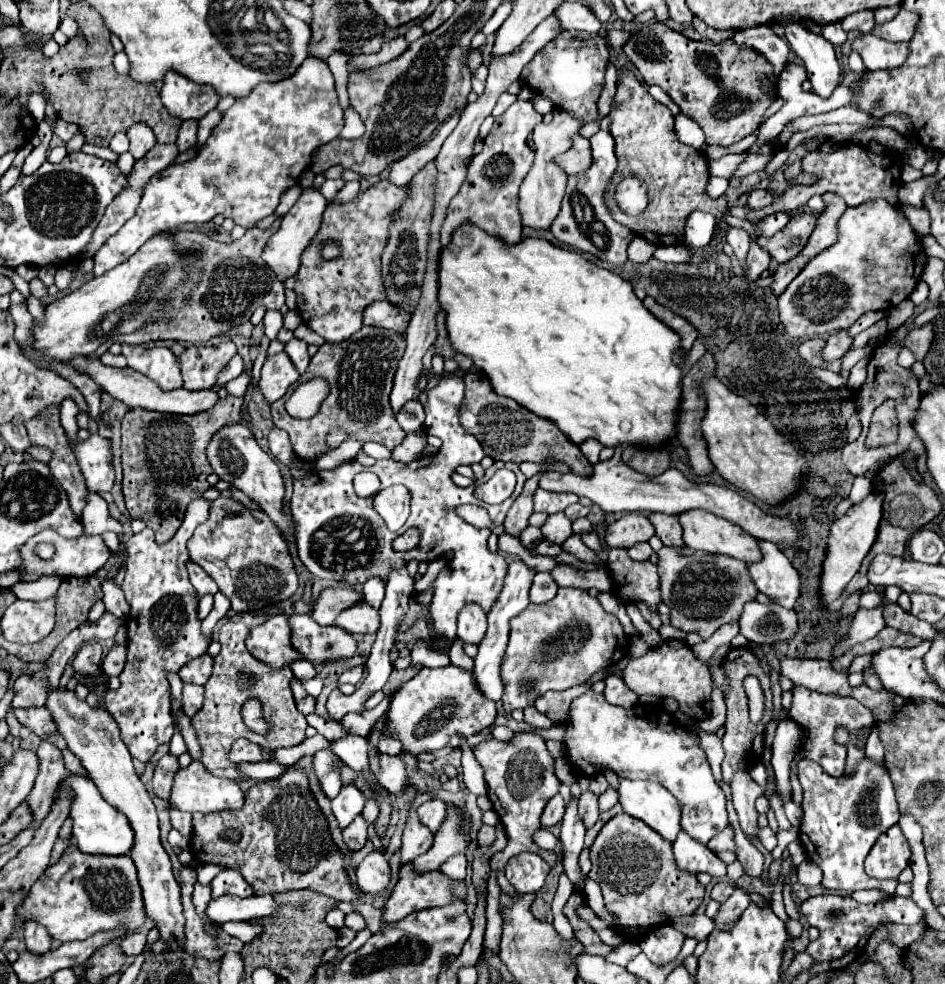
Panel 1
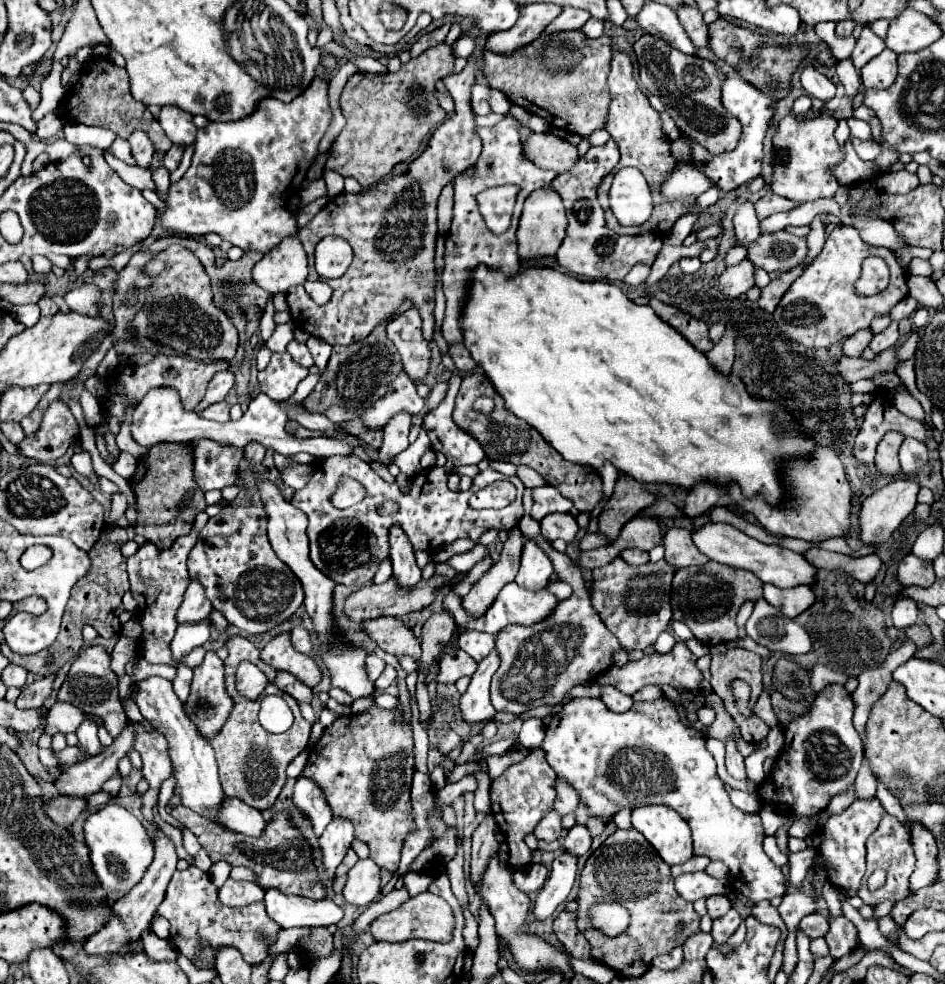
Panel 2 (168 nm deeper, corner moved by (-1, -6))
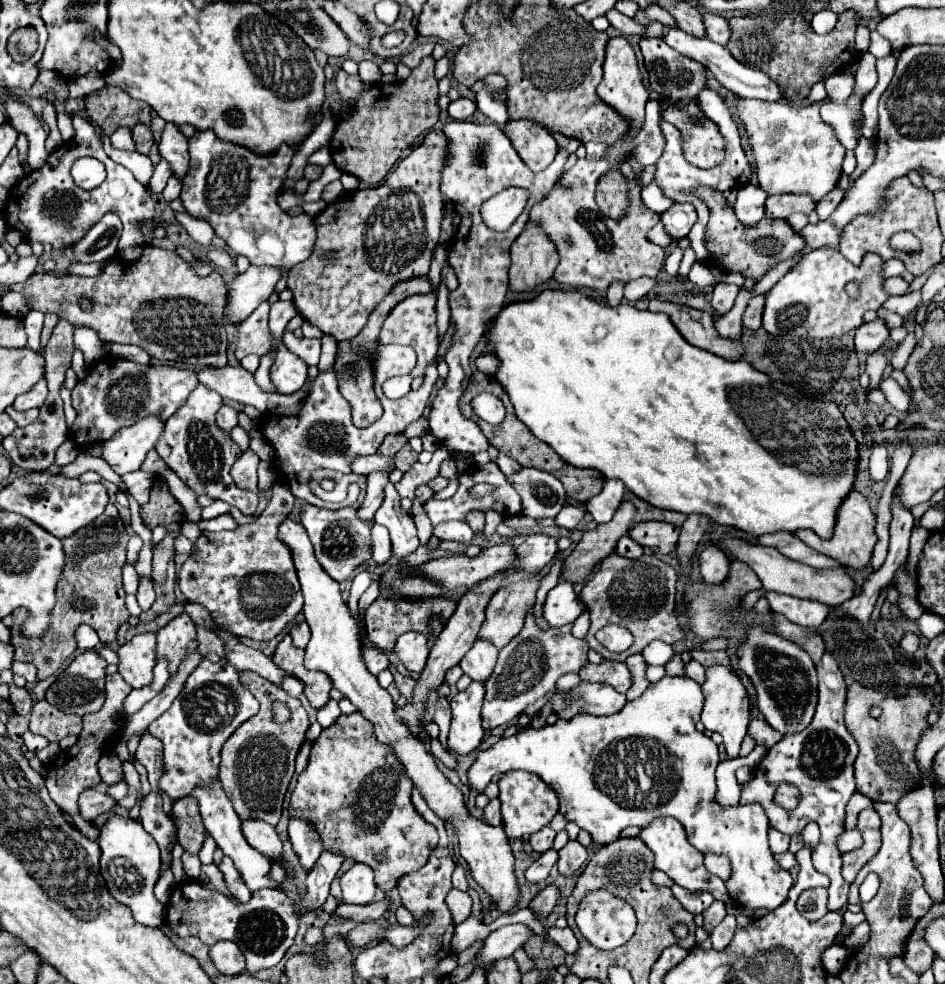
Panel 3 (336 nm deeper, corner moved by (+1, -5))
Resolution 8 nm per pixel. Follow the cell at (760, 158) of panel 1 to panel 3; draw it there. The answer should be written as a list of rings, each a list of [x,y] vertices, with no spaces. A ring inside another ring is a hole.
[[[673,204],[665,214],[661,214],[661,222],[665,224],[665,230],[673,238],[687,236],[695,220],[697,220],[697,212],[693,204]]]

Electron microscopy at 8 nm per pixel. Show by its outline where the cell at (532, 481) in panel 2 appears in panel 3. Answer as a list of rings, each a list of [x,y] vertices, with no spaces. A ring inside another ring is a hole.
[[[499,454],[499,458],[497,458],[497,466],[501,468],[501,472],[503,472],[505,476],[513,476],[513,474],[517,474],[517,472],[521,470],[519,462],[515,462],[513,458],[507,458],[507,456],[503,456],[503,454]]]

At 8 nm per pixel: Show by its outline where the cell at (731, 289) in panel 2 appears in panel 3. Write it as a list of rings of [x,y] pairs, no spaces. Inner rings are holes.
[[[725,282],[715,284],[713,300],[711,300],[713,310],[715,310],[717,314],[727,314],[727,312],[731,310],[737,294],[739,294],[739,286],[735,286],[735,284],[725,284]]]

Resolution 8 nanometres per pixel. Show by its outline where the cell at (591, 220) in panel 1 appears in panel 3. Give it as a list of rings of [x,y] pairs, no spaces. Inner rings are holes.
[[[607,154],[599,160],[577,160],[561,180],[531,208],[531,218],[545,226],[545,232],[553,238],[559,250],[559,266],[555,280],[571,288],[595,288],[601,294],[613,280],[635,280],[641,276],[655,278],[665,262],[665,250],[647,240],[647,232],[659,222],[657,213],[643,206],[641,190],[637,188],[635,173],[628,163],[619,170],[629,180],[629,206],[623,220],[607,220],[595,204],[595,184],[609,172]]]

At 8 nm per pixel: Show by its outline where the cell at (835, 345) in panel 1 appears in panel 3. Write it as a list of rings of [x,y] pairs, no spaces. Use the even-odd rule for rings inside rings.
[[[877,318],[875,322],[867,322],[861,324],[855,330],[855,350],[863,352],[863,354],[873,354],[881,348],[881,344],[889,338],[889,330],[885,326],[885,322],[881,318]]]

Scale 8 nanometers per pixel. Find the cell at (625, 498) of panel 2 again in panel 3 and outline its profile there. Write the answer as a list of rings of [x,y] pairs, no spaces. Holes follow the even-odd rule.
[[[623,500],[609,522],[599,524],[595,530],[587,530],[581,542],[575,546],[575,550],[571,550],[571,554],[565,558],[563,580],[573,582],[573,584],[585,580],[585,576],[589,576],[591,570],[605,556],[615,552],[619,538],[629,532],[635,510],[637,508],[633,506],[631,500]]]

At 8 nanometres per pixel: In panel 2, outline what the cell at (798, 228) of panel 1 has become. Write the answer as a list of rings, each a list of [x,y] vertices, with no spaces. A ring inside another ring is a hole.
[[[787,231],[759,235],[759,239],[753,243],[735,243],[735,245],[743,245],[747,249],[747,259],[755,267],[765,269],[767,273],[793,269],[807,255],[805,239],[795,237]]]

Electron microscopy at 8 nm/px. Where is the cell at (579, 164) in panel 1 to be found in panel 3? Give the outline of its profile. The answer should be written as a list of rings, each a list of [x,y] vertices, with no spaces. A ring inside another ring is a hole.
[[[509,120],[503,132],[511,138],[513,148],[533,172],[541,172],[553,162],[557,142],[541,124],[531,124],[529,120]]]

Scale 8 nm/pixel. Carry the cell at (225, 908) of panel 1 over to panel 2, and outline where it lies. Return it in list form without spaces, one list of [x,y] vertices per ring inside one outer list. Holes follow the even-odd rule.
[[[271,887],[265,891],[265,907],[273,921],[289,927],[329,927],[343,919],[343,909],[329,899],[313,901],[307,897],[285,895]]]

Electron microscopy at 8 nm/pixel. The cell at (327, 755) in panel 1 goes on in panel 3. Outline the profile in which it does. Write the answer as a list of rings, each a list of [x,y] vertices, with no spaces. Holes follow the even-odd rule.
[[[291,816],[289,818],[289,838],[293,842],[293,848],[303,864],[303,868],[311,870],[313,862],[317,862],[323,842],[319,832],[313,828],[313,822],[307,822],[301,816]]]

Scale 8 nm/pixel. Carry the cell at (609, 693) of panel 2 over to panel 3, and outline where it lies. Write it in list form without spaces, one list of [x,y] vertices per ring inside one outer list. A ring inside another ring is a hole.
[[[581,682],[565,696],[553,696],[553,712],[559,718],[571,718],[573,714],[587,712],[595,716],[609,716],[625,706],[625,694],[619,694],[613,686]]]

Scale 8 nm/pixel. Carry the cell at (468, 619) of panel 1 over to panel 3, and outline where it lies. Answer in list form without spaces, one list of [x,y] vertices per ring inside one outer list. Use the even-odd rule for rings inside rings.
[[[477,638],[475,644],[471,646],[471,650],[465,654],[465,658],[459,662],[459,666],[473,680],[485,682],[485,678],[489,678],[489,674],[493,672],[497,654],[499,654],[499,650],[491,642]]]

